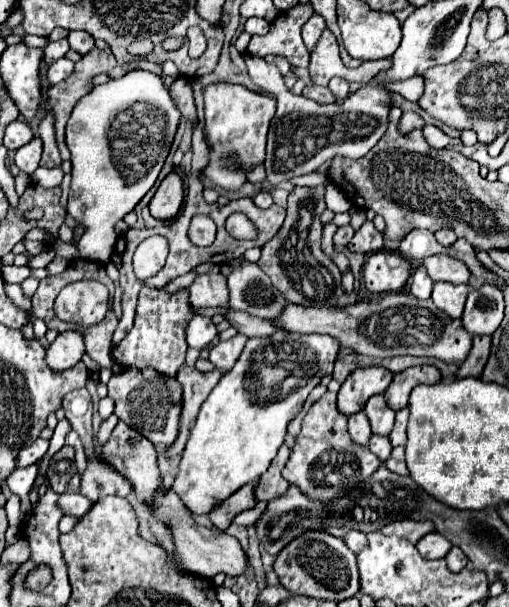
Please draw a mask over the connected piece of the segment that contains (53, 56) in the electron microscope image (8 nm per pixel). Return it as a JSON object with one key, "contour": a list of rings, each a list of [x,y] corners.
{"contour":[[[60,39],[54,43],[48,43],[48,47],[44,49],[44,67],[48,69],[48,65],[52,65],[54,61],[58,61],[60,57],[64,57],[70,51],[68,39]]]}

